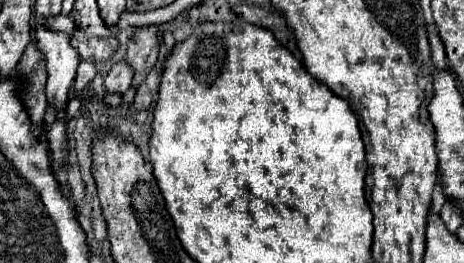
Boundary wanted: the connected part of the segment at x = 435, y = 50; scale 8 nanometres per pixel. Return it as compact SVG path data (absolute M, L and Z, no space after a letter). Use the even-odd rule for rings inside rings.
M426 24L428 26L428 40L430 40L430 50L432 50L432 60L436 64L436 68L448 68L446 64L446 56L444 56L444 46L436 34L434 24Z

